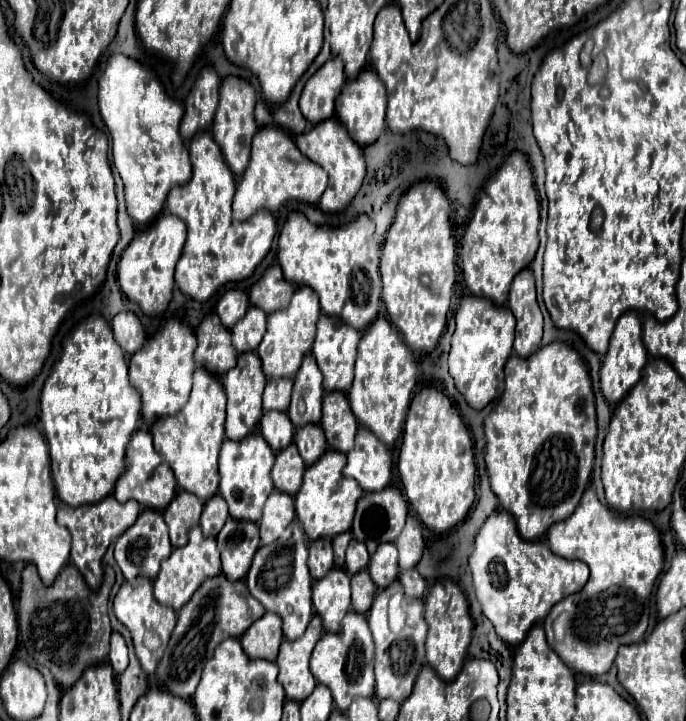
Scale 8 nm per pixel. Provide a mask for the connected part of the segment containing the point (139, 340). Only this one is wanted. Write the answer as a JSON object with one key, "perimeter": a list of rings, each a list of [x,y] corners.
{"perimeter":[[[132,311],[118,313],[118,315],[112,319],[112,333],[114,333],[114,339],[120,343],[120,347],[122,347],[128,355],[136,353],[136,349],[140,349],[140,345],[142,345],[144,339],[146,339],[142,325],[140,325],[138,317],[136,317]]]}

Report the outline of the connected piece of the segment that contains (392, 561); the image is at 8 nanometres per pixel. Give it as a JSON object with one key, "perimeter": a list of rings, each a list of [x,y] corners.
{"perimeter":[[[382,543],[376,553],[370,557],[368,565],[372,581],[384,589],[384,585],[390,585],[398,577],[398,551],[394,543]]]}

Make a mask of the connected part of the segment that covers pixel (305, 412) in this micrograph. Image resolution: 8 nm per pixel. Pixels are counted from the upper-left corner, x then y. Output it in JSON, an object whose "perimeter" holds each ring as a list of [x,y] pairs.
{"perimeter":[[[308,353],[302,359],[302,365],[294,375],[294,389],[292,389],[292,399],[290,399],[290,407],[288,407],[290,421],[296,427],[306,425],[308,421],[318,423],[322,395],[324,395],[322,373],[320,373],[312,353]]]}

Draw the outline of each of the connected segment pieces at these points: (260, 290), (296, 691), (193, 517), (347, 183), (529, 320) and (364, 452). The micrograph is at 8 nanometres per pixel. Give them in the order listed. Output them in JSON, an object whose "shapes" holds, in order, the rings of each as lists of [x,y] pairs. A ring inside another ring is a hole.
{"shapes":[[[[280,265],[268,267],[250,289],[252,305],[264,309],[266,313],[272,313],[272,309],[282,309],[284,305],[288,305],[288,297],[292,297],[292,293],[294,285],[284,279]]],[[[314,615],[300,639],[282,639],[276,663],[280,669],[278,681],[282,683],[286,697],[296,697],[296,701],[302,701],[304,697],[308,697],[308,693],[312,693],[316,679],[310,673],[310,653],[322,631],[322,619],[320,615]]],[[[178,489],[174,499],[164,509],[164,519],[170,525],[170,541],[174,547],[186,545],[188,541],[188,529],[192,525],[198,525],[200,513],[204,509],[204,503],[184,489]]],[[[330,117],[326,121],[316,123],[310,131],[304,131],[304,133],[296,135],[294,141],[296,141],[296,147],[306,157],[312,157],[312,161],[322,165],[328,173],[328,187],[326,187],[324,195],[320,197],[320,209],[326,211],[326,213],[328,211],[330,213],[344,211],[344,207],[352,201],[352,197],[356,195],[356,191],[360,189],[360,185],[364,181],[366,163],[364,163],[362,147],[356,145],[356,141],[352,141],[352,137],[348,137],[348,131],[344,129],[344,123],[336,121],[336,117]]],[[[522,269],[510,287],[508,307],[516,317],[516,341],[514,351],[520,357],[532,355],[542,341],[542,311],[536,299],[534,273]]],[[[366,427],[358,429],[356,445],[348,451],[344,475],[358,481],[362,491],[380,491],[390,483],[390,449]]]]}

